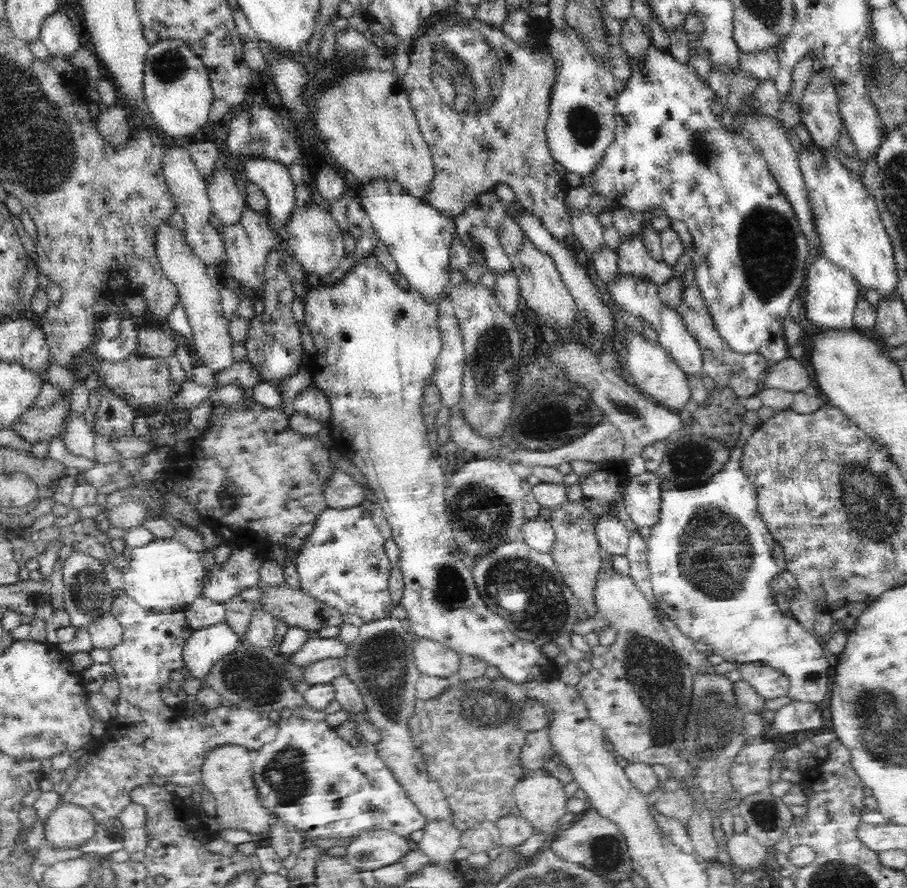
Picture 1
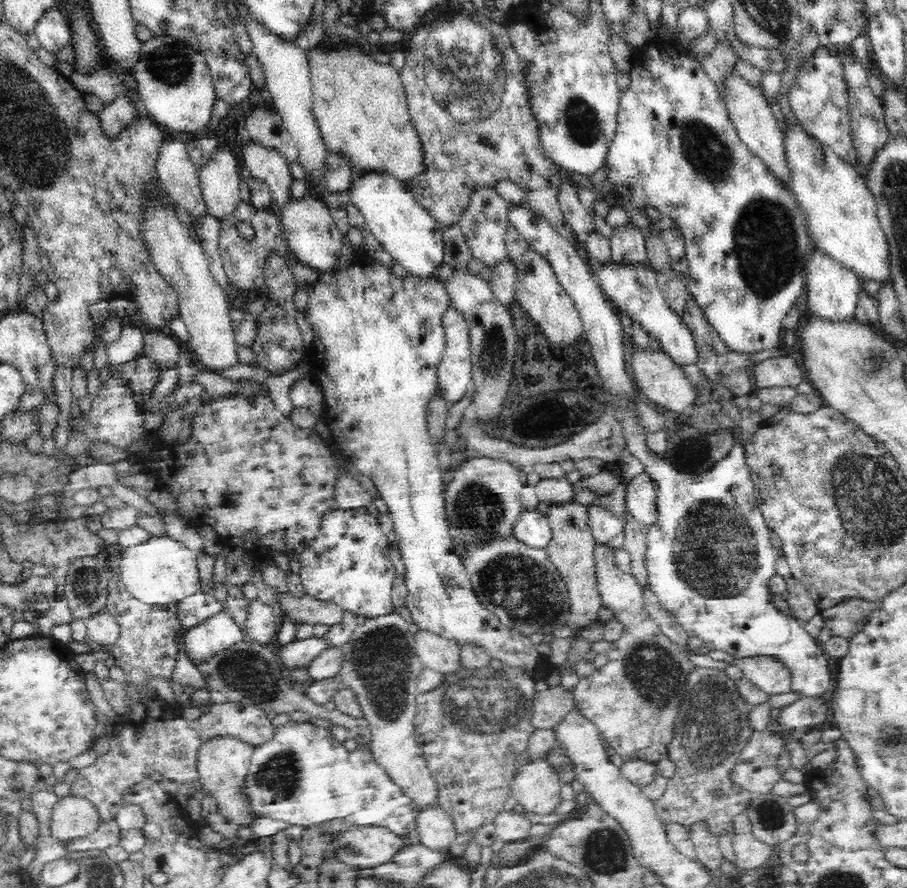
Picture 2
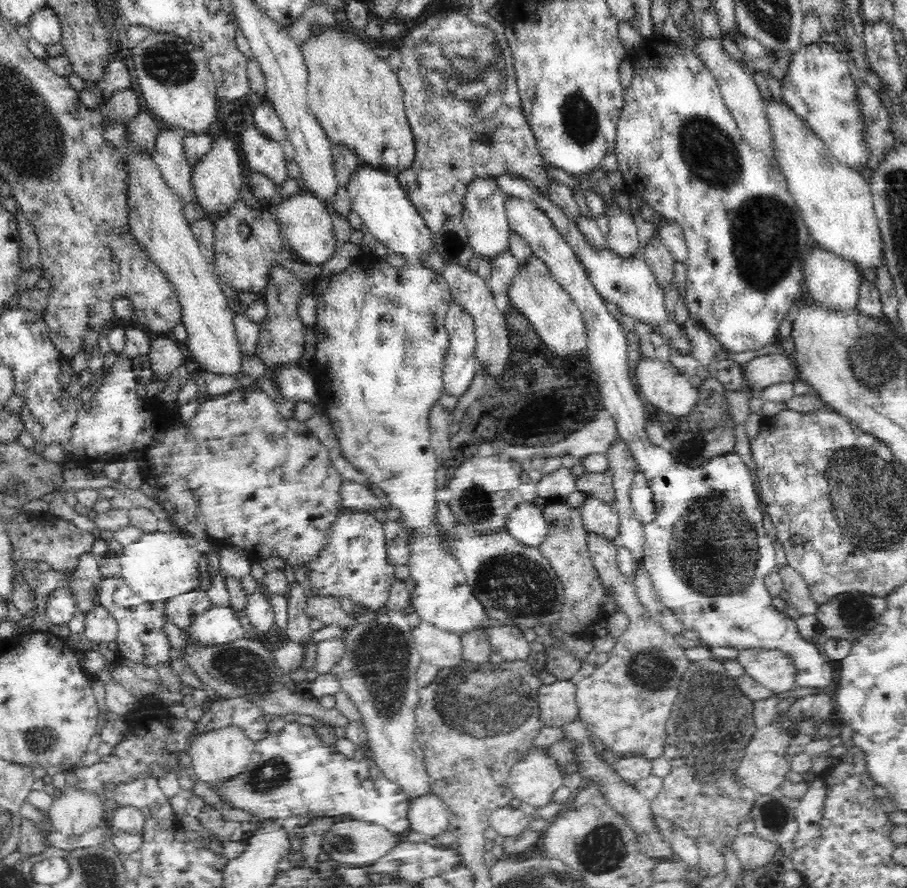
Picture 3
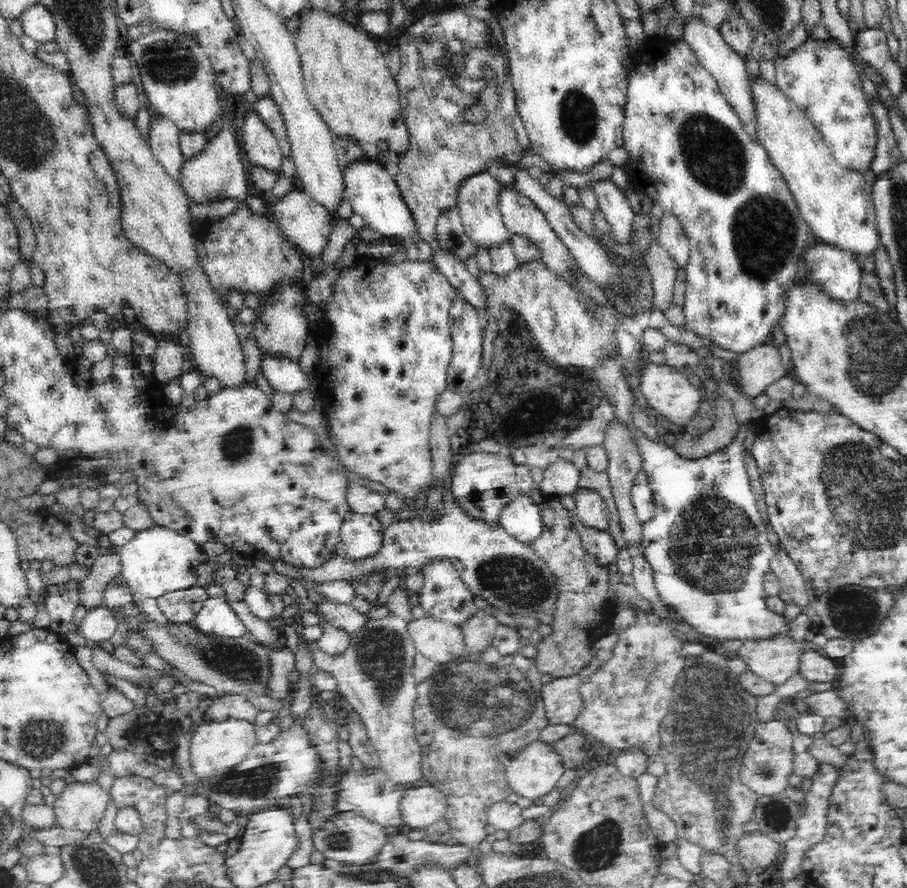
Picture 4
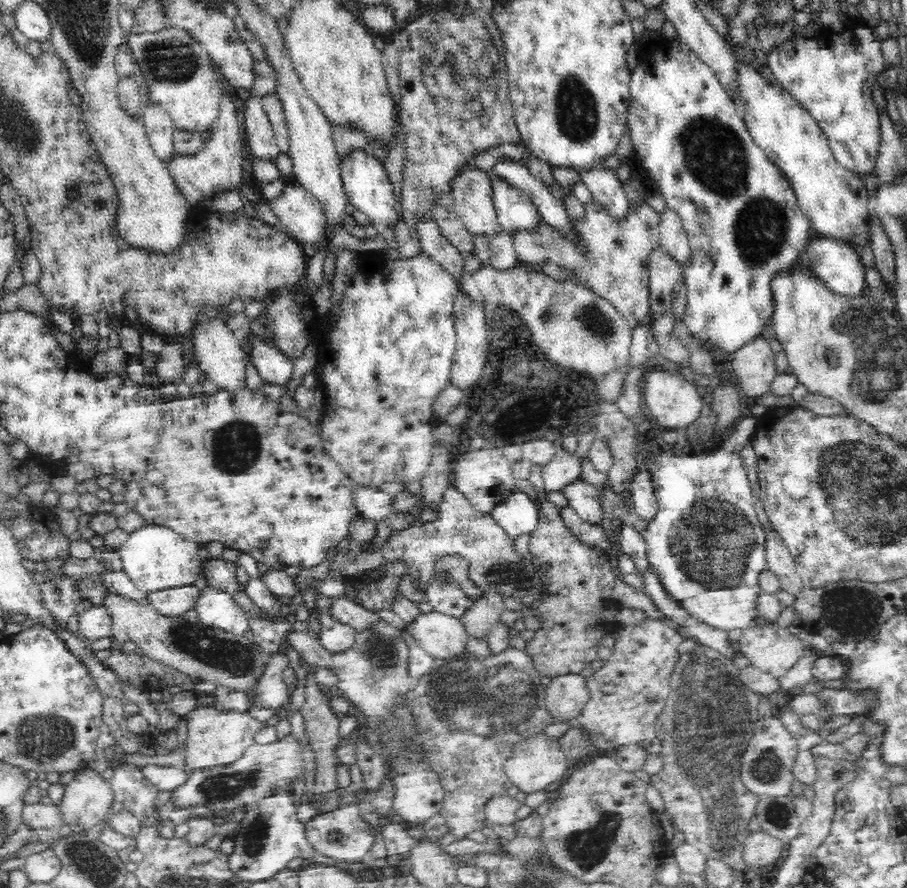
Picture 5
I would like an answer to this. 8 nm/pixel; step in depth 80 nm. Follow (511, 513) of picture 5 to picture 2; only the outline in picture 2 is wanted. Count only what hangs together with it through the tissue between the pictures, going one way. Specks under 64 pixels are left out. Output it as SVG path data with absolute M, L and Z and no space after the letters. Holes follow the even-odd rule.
M538 510L522 512L513 537L528 547L545 550L552 541L553 533L546 515Z

